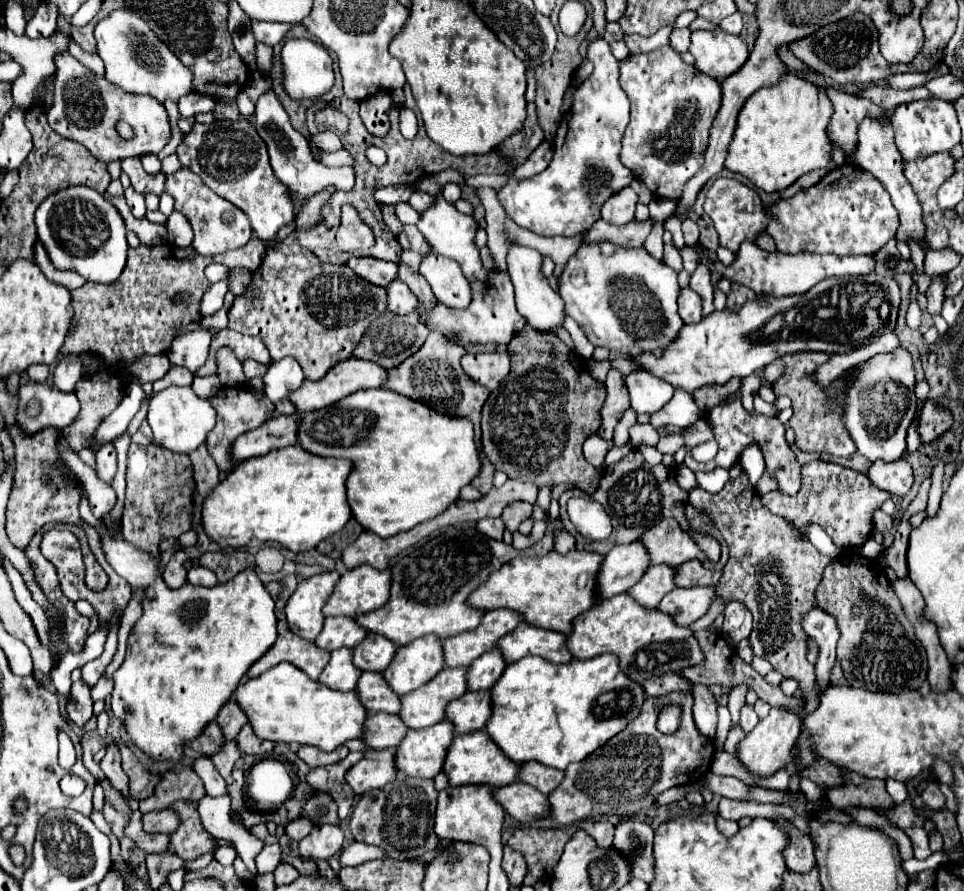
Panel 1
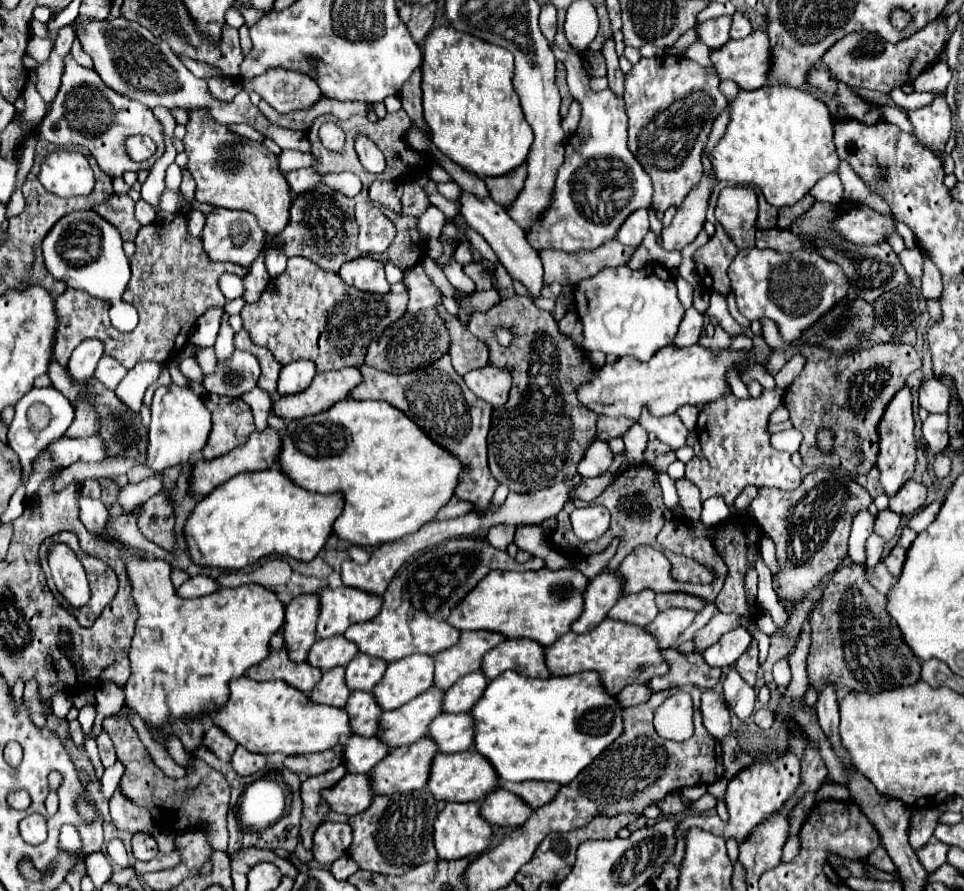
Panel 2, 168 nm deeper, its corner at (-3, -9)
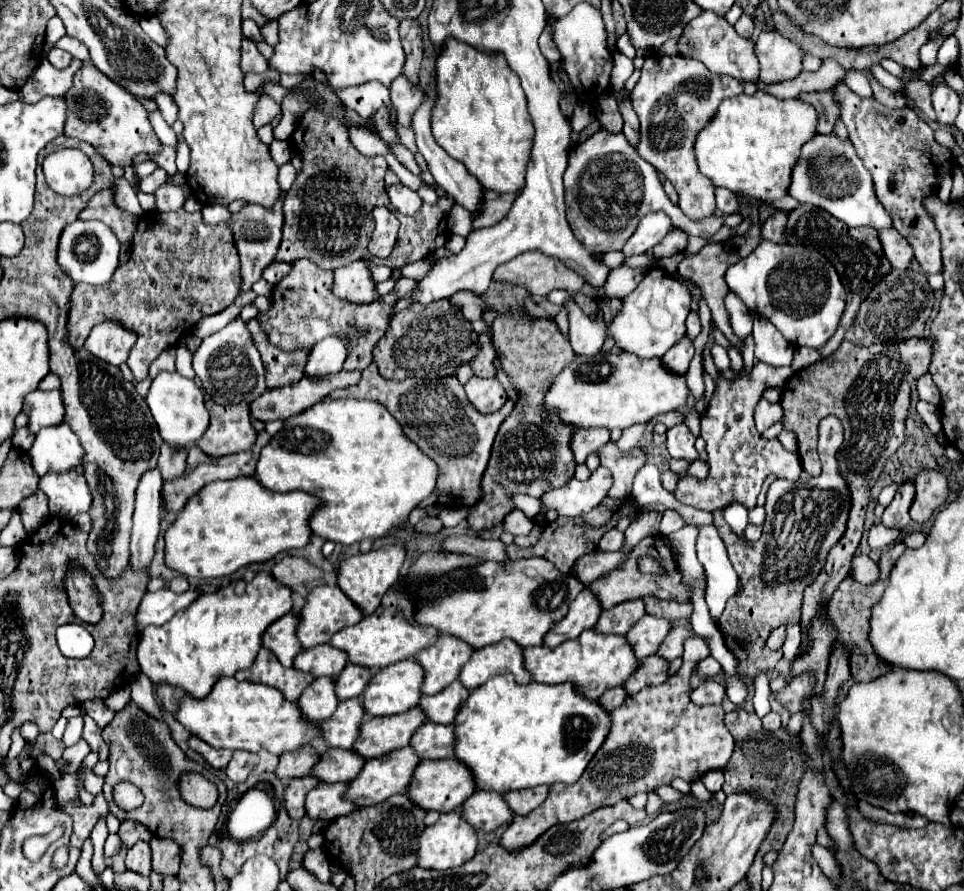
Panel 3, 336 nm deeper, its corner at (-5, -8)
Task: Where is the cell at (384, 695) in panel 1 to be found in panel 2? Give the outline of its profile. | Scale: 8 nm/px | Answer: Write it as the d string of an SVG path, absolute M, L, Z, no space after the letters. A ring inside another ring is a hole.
M366 691L350 693L346 703L346 713L348 713L350 729L354 735L362 735L362 737L376 735L382 709L376 703L372 693L370 695L366 695Z

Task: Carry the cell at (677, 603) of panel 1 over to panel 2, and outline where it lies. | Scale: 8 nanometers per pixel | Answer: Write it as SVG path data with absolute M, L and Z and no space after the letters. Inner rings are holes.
M670 609L662 611L656 615L652 623L646 625L646 631L658 641L658 647L668 649L670 645L676 643L680 633L688 627L688 623L694 619L692 611L682 611L682 609Z

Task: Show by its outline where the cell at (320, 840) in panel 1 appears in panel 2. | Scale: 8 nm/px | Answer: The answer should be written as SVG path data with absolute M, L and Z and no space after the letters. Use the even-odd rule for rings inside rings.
M324 821L318 825L314 831L314 859L322 865L334 863L336 859L346 855L346 847L350 845L352 831L348 823L334 823L334 821Z

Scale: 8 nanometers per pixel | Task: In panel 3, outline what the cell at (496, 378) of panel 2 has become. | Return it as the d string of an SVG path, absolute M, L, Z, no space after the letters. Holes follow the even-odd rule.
M472 376L466 382L466 396L468 400L476 406L478 412L486 414L486 412L496 412L498 408L504 406L504 402L508 400L508 394L504 390L504 386L498 382L498 378L478 378Z

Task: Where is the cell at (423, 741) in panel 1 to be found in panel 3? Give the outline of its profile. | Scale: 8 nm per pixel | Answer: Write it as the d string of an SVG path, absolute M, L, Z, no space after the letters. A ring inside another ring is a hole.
M410 746L384 754L380 758L370 758L370 760L366 760L366 764L364 764L362 772L356 776L356 780L350 782L346 798L350 798L356 806L374 806L374 804L388 800L394 794L400 794L400 792L404 794L408 784L412 782L412 774L414 774L418 762L420 762L420 758L416 758L416 752Z

